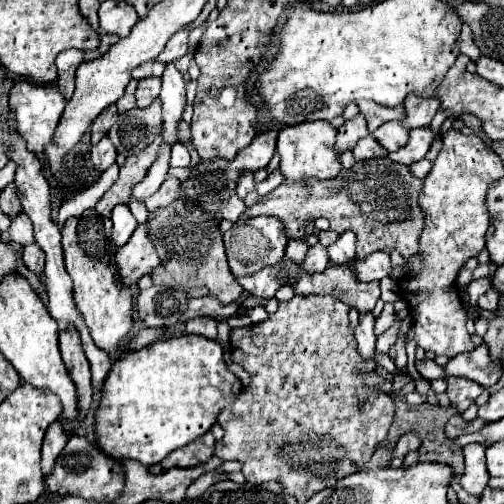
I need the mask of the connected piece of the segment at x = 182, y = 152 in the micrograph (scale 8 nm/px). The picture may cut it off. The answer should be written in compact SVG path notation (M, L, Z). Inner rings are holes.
M174 145L172 147L172 159L170 167L188 167L190 165L190 153L184 145Z

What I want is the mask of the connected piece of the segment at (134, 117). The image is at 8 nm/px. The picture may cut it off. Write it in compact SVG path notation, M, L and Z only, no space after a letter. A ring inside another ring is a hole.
M156 99L146 109L136 107L132 111L120 113L108 137L114 143L116 151L128 157L140 153L160 135L160 121L162 121L162 103L160 99Z

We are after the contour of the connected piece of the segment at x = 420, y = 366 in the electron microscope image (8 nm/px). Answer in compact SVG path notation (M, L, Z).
M432 359L416 361L416 369L418 369L418 373L420 373L424 379L428 379L428 381L432 381L432 379L446 379L444 367L436 365Z

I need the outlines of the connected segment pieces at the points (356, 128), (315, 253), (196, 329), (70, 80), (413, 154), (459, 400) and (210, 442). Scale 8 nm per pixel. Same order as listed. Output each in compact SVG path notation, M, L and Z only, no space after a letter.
M356 115L348 121L344 121L344 125L338 129L338 135L336 135L336 153L344 153L344 151L352 151L356 147L356 143L368 135L368 129L366 129L366 121L362 115Z
M314 245L308 249L306 259L302 263L304 273L312 275L312 273L322 273L328 267L328 255L326 255L326 247L324 245Z
M196 317L186 323L186 333L216 339L216 321L212 317Z
M66 49L56 57L56 67L58 67L58 89L66 97L66 101L74 93L74 73L78 65L82 63L82 51L76 49Z
M416 127L416 129L410 131L408 143L402 149L398 149L398 151L388 153L388 157L392 161L396 161L396 163L402 163L402 165L408 165L410 167L412 163L424 159L424 155L430 149L432 139L434 139L434 133L432 133L430 127Z
M448 377L446 383L448 383L446 395L458 413L464 413L474 403L474 399L484 391L482 385L470 381L466 377Z
M206 433L198 439L194 439L190 445L184 445L176 451L172 451L168 457L164 457L164 461L160 463L164 469L172 469L172 467L194 467L200 465L204 461L208 461L214 455L214 435Z

